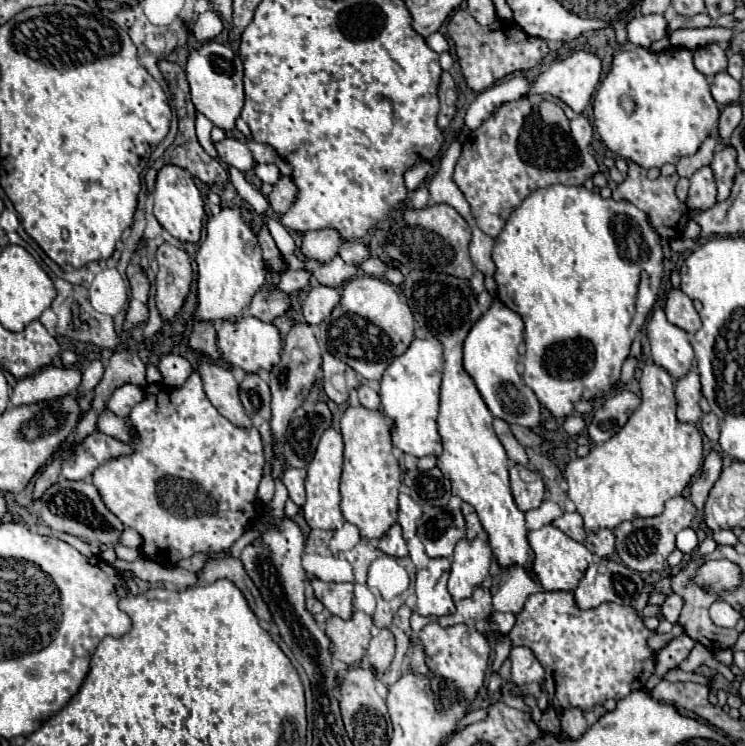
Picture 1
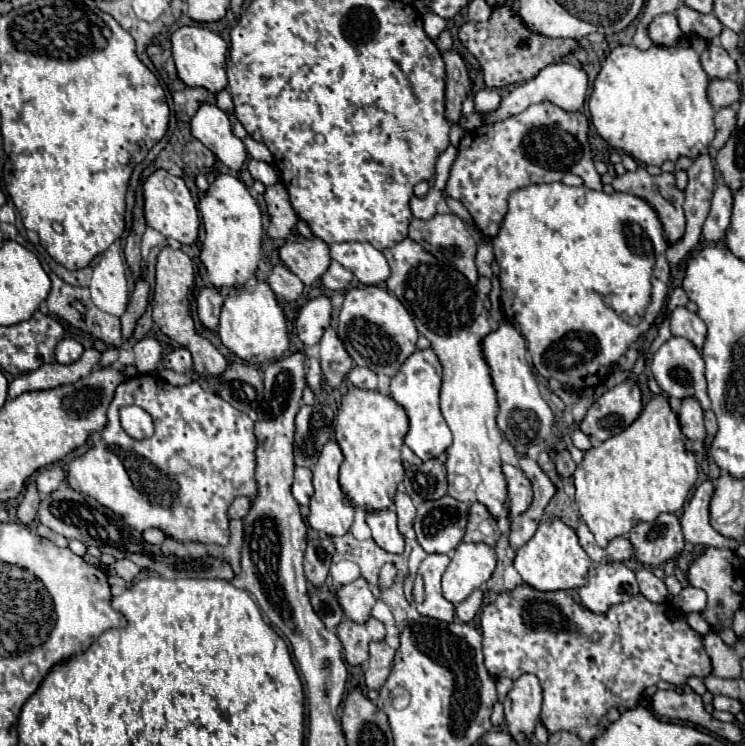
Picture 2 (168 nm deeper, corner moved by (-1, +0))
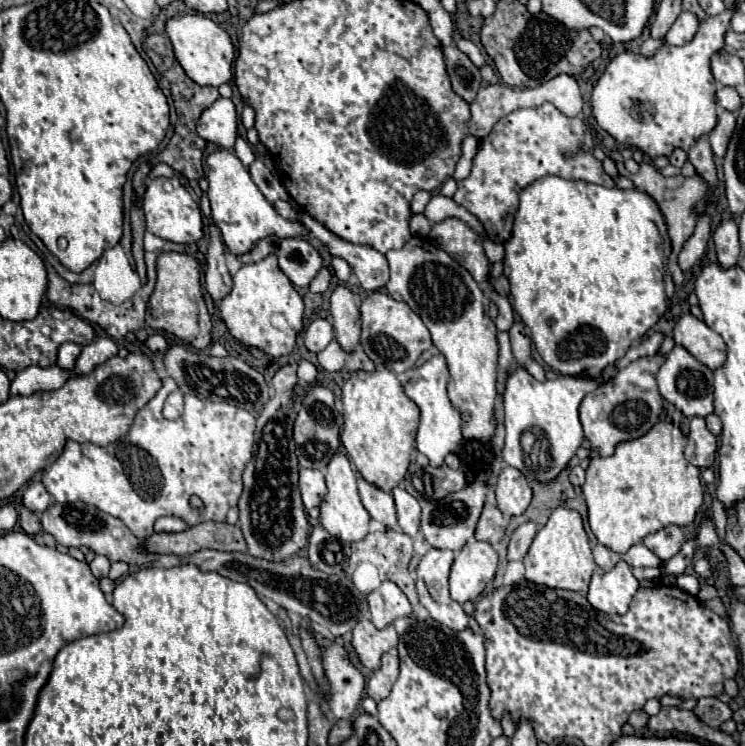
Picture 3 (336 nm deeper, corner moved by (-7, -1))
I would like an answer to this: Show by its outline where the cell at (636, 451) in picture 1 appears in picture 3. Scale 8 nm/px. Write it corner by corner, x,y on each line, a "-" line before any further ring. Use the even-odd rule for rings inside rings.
659,421
647,435
625,441
615,447
611,457
591,457
587,467
587,481
583,485
583,495
589,507
589,525
597,541
615,553
625,553
629,547
641,543
647,535
657,533
667,525
687,527
695,521
697,511
703,505
703,485
701,471
685,461
685,437
669,421

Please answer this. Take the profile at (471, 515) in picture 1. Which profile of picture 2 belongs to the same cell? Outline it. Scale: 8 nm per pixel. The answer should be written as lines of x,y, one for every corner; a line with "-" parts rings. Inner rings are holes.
479,502
471,504
469,508
469,522
467,522
467,532
465,532
465,542
485,542
493,546
499,540
499,530
495,518
487,512
487,508

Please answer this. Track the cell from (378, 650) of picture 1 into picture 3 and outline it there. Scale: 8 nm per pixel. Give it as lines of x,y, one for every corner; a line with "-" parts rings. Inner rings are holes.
385,653
381,659
381,667
367,681
367,695
373,701
381,701
391,693
393,683
399,677
399,657
395,653

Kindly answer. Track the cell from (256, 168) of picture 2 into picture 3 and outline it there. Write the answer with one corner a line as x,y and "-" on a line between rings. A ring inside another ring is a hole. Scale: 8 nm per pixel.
237,135
237,141
235,141
233,151
235,151
235,155
237,155
245,165
251,165
251,163
257,159
257,155
255,155
253,147
245,141
245,137
243,137
243,135

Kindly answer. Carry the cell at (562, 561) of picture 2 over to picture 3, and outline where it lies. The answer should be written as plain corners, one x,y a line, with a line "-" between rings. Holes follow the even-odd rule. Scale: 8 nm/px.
557,507
543,529
537,531
525,559
525,579
537,585
547,585
553,589
569,589
577,593
587,593
591,575
595,571
593,551
589,547
587,533
583,529
583,519
577,511
567,507

